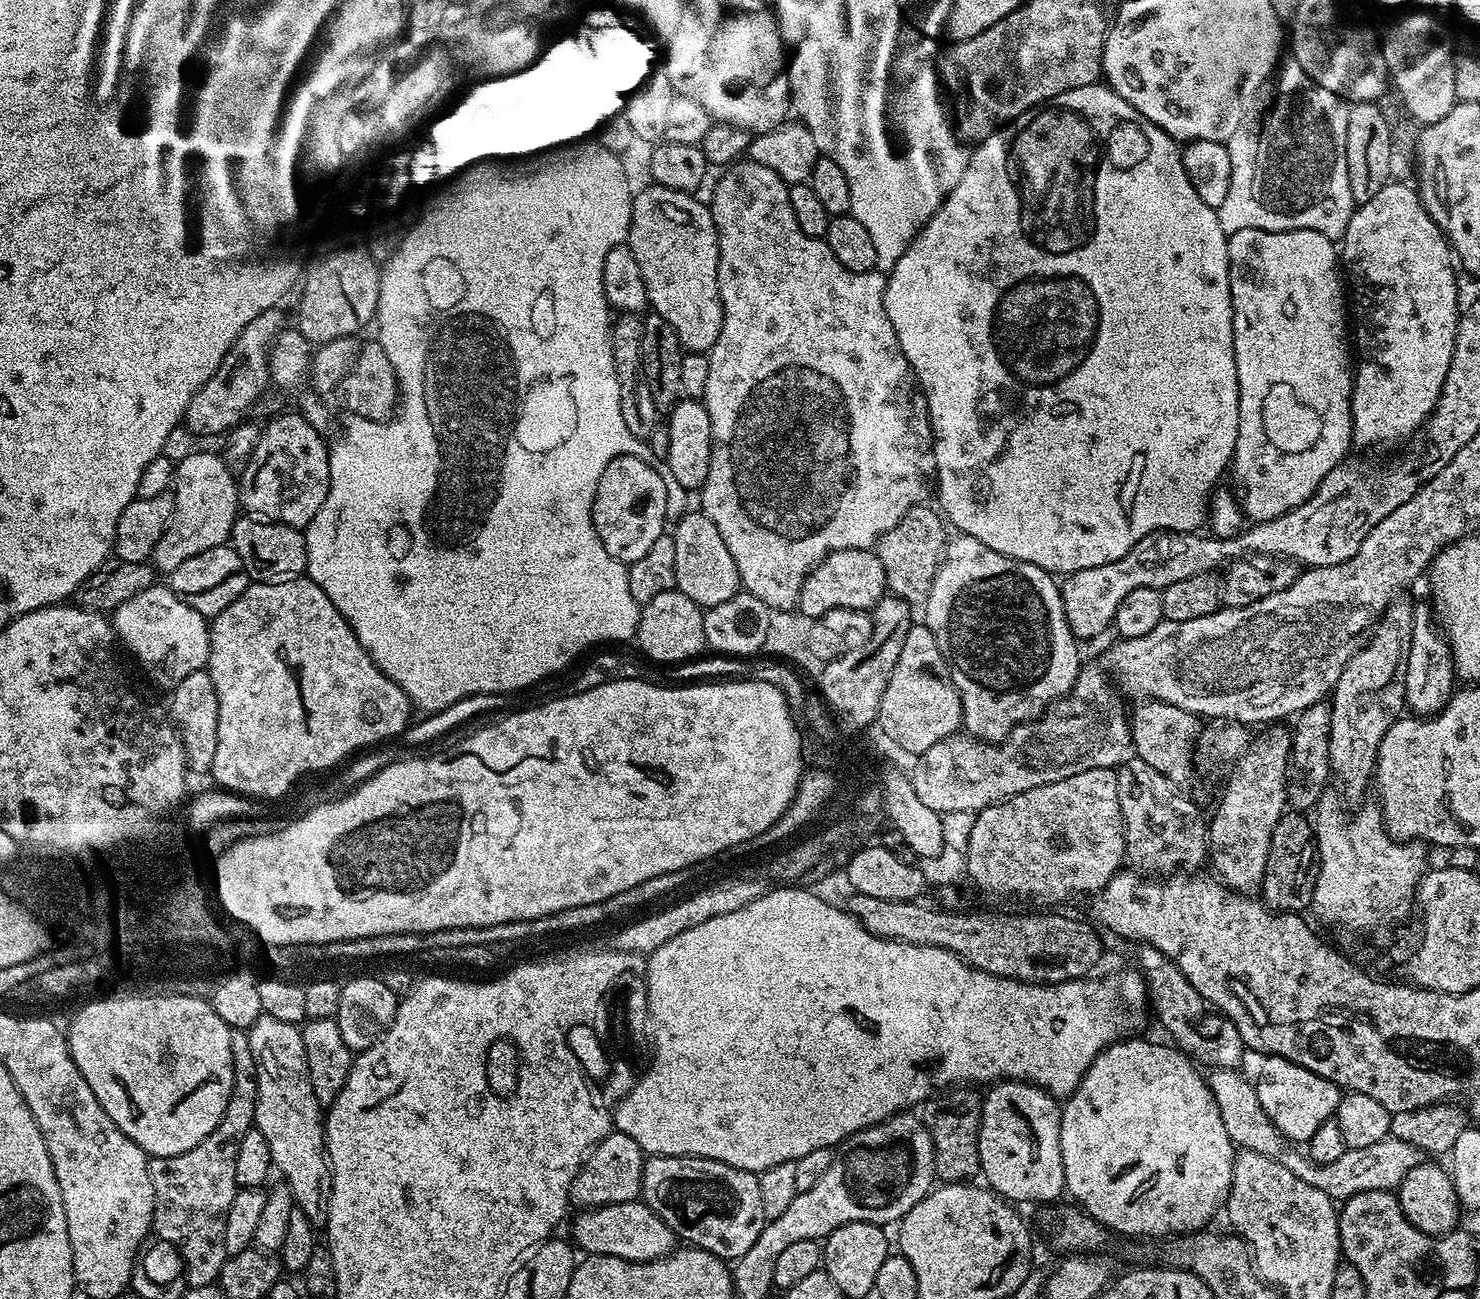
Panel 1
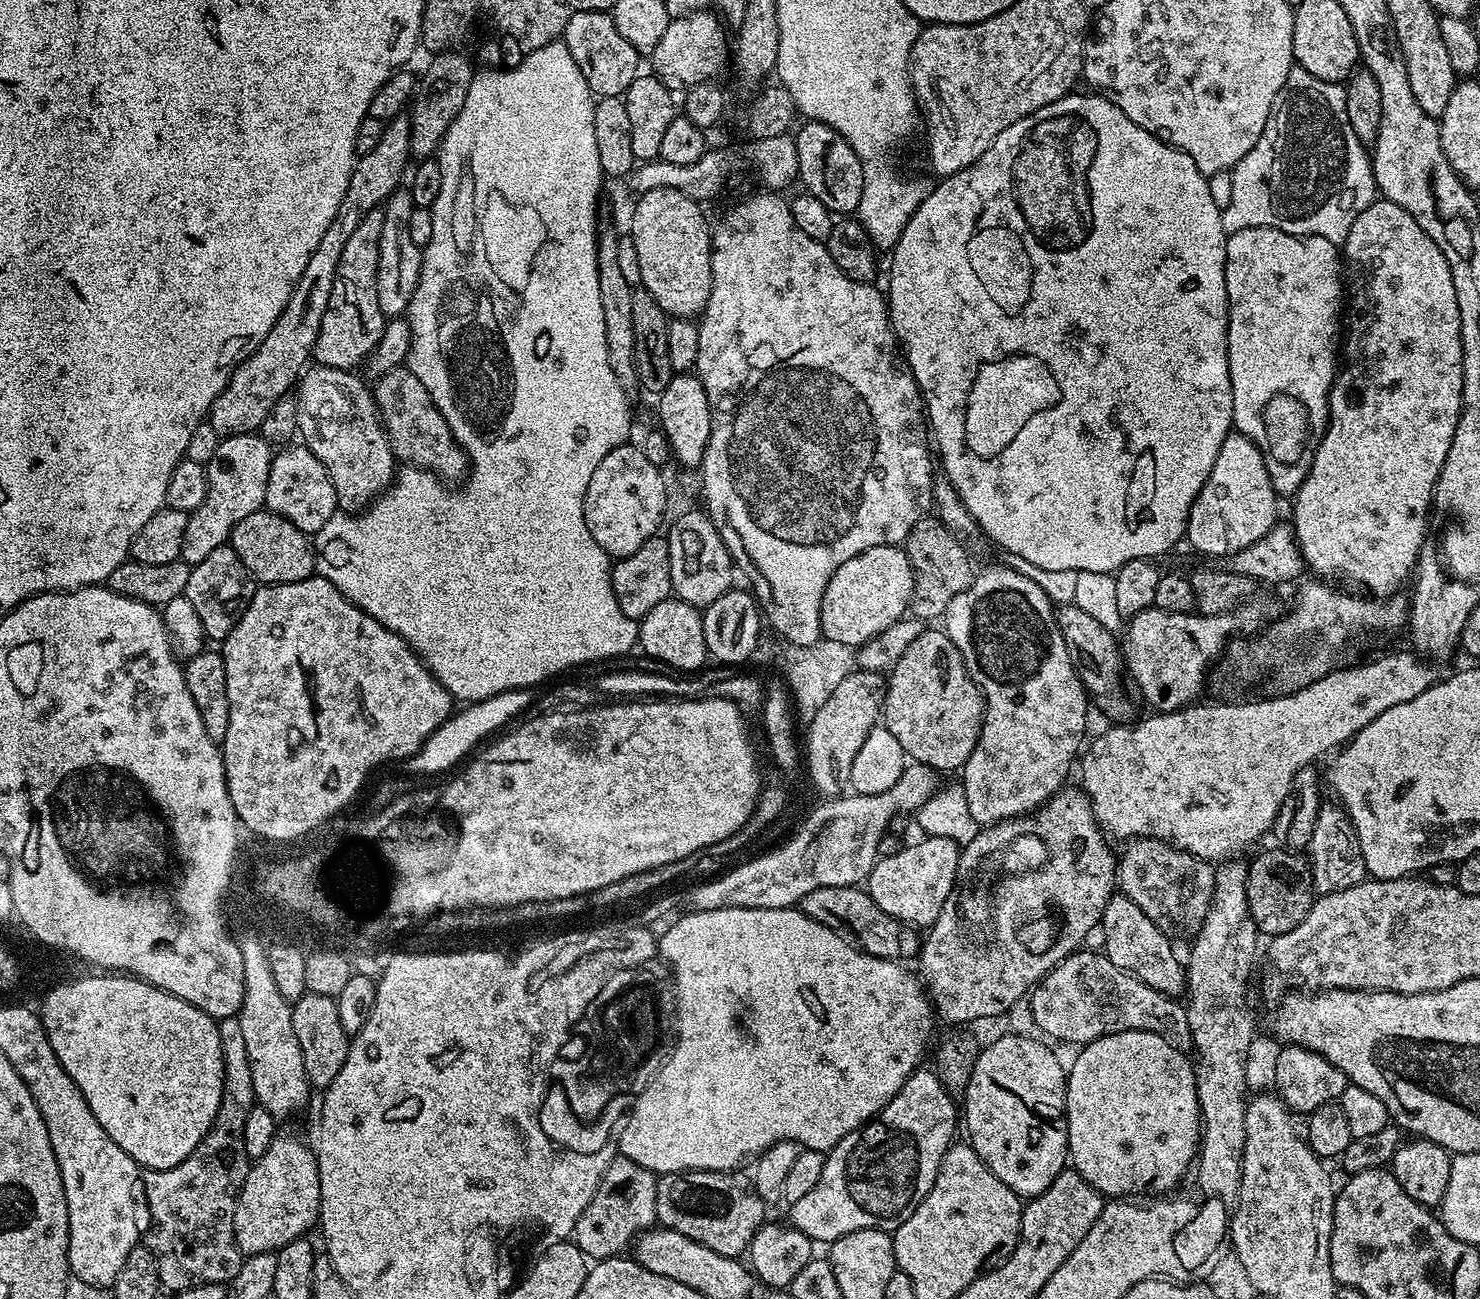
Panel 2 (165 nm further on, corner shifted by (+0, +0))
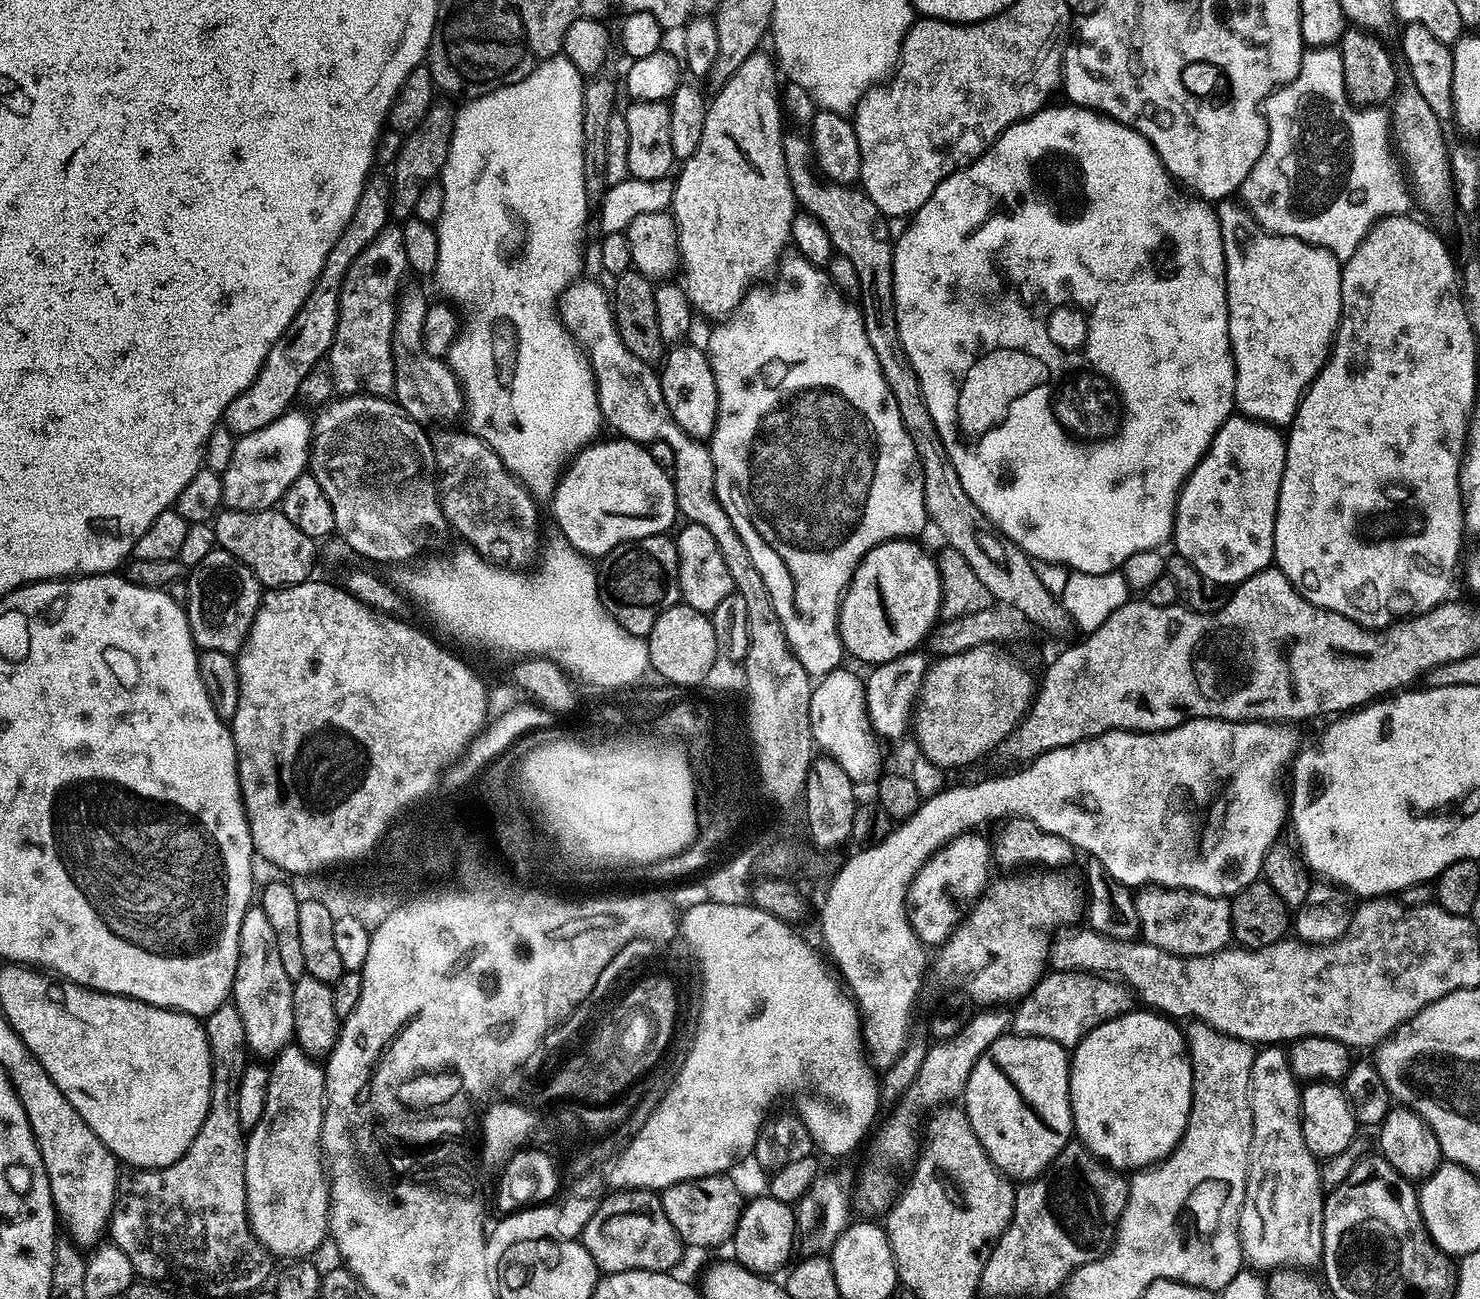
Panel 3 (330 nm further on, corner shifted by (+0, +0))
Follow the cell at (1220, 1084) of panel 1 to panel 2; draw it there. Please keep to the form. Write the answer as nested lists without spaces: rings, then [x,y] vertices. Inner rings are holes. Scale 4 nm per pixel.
[[[1077,950],[1067,956],[1030,993],[1032,1020],[1049,1041],[1061,1040],[1064,1044],[1083,1046],[1119,1032],[1149,1032],[1166,1038],[1175,1048],[1191,1049],[1188,1009],[1177,997],[1146,986],[1146,982],[1114,966],[1103,951],[1084,951]]]

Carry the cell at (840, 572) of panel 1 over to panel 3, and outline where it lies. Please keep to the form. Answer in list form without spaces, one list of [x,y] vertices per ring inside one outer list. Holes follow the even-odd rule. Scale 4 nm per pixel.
[[[912,538],[885,540],[874,546],[866,558],[856,568],[856,573],[844,591],[840,602],[840,640],[849,657],[861,660],[867,666],[885,664],[907,652],[915,652],[920,643],[929,639],[930,633],[937,627],[940,616],[940,572],[936,569],[933,553],[919,548]]]

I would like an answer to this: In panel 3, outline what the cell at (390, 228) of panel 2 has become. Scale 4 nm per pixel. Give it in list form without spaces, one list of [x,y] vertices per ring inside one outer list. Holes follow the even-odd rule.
[[[406,296],[399,305],[396,329],[392,335],[395,403],[408,419],[421,426],[429,426],[435,420],[452,420],[459,412],[461,415],[465,411],[464,390],[447,363],[424,346],[424,319],[430,307],[429,301],[420,296]]]

